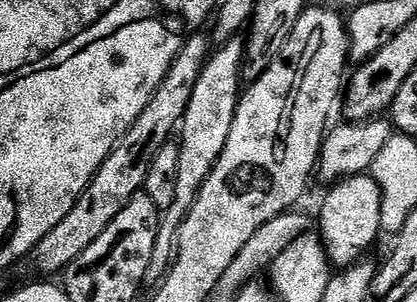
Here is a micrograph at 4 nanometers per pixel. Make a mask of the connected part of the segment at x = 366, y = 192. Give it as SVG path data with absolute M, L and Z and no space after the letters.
M357 174L354 178L344 178L333 187L334 190L322 202L322 230L320 237L326 245L326 255L335 267L353 266L363 261L366 249L383 233L380 224L380 188L372 176Z

